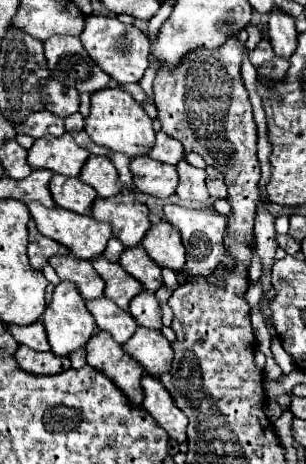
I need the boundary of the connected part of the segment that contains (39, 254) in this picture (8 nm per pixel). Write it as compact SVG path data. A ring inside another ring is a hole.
M30 219L28 223L28 233L30 233L30 243L28 243L28 257L30 257L30 265L40 271L48 259L52 255L68 255L68 249L64 245L60 245L58 241L54 239L48 239L44 237L42 233L38 233L34 221Z

